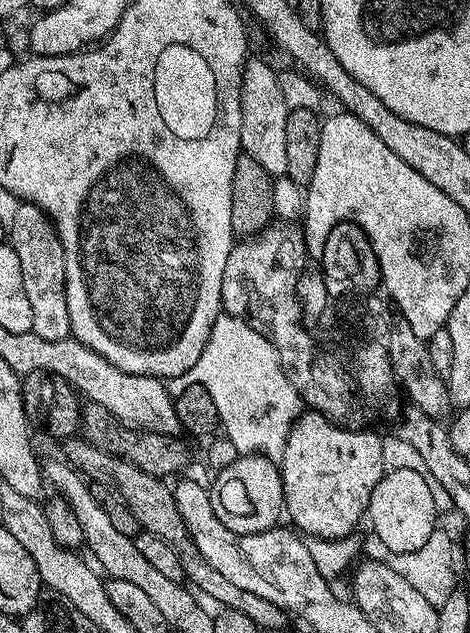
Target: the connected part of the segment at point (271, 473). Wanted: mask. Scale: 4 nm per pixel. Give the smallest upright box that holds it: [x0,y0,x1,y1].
[210,454,285,536]

